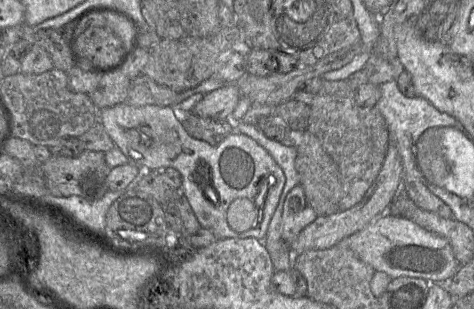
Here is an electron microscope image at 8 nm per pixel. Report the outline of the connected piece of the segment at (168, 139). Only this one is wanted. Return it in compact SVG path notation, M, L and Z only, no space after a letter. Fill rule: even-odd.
M123 102L99 110L99 121L104 126L115 146L122 151L130 163L139 166L143 170L177 169L182 175L181 193L187 198L200 226L210 230L218 240L252 237L264 241L285 185L285 175L268 151L254 139L240 132L232 132L217 146L211 146L207 142L195 139L188 134L181 123L181 115L175 112L172 106L132 106ZM201 164L204 164L205 168L209 168L209 185L217 193L218 203L212 203L205 192L204 200L196 200L194 196L194 189L196 189L196 184L198 184L197 170ZM262 182L267 182L269 188L264 204L261 207L257 207L256 226L244 232L234 231L227 223L227 210L229 205L238 198L248 198L255 202Z

